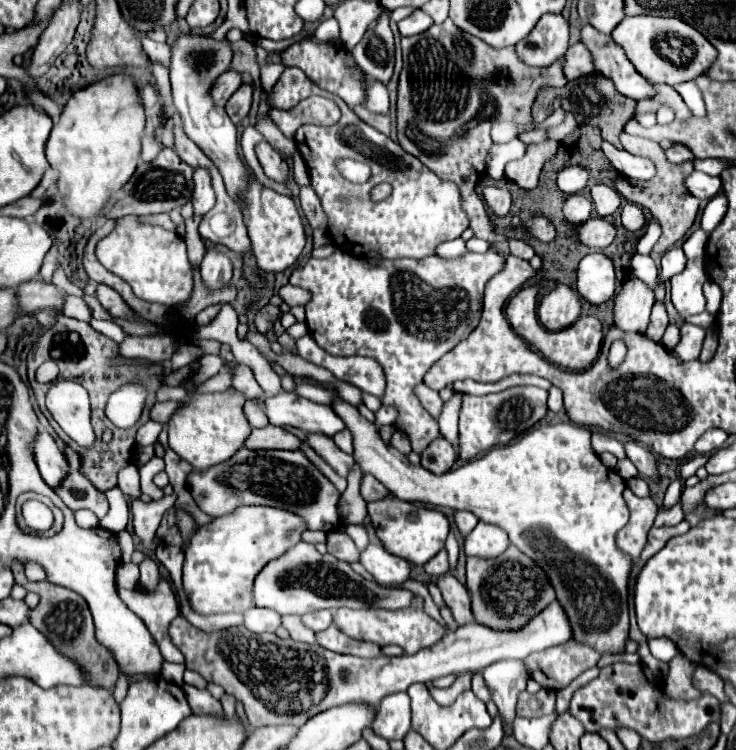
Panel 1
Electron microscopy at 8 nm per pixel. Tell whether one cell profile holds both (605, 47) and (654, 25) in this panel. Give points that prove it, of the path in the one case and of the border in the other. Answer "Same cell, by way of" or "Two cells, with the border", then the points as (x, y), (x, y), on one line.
Two cells, with the border (611, 35), (624, 49), (625, 55), (632, 61), (636, 70), (651, 83)

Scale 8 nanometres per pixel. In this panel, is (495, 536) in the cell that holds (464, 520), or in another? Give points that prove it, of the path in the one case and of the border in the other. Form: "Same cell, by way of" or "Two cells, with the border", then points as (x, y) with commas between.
Two cells, with the border (464, 540), (467, 538), (468, 534), (470, 534), (470, 532), (474, 530), (476, 524), (478, 524), (478, 522), (480, 521)

